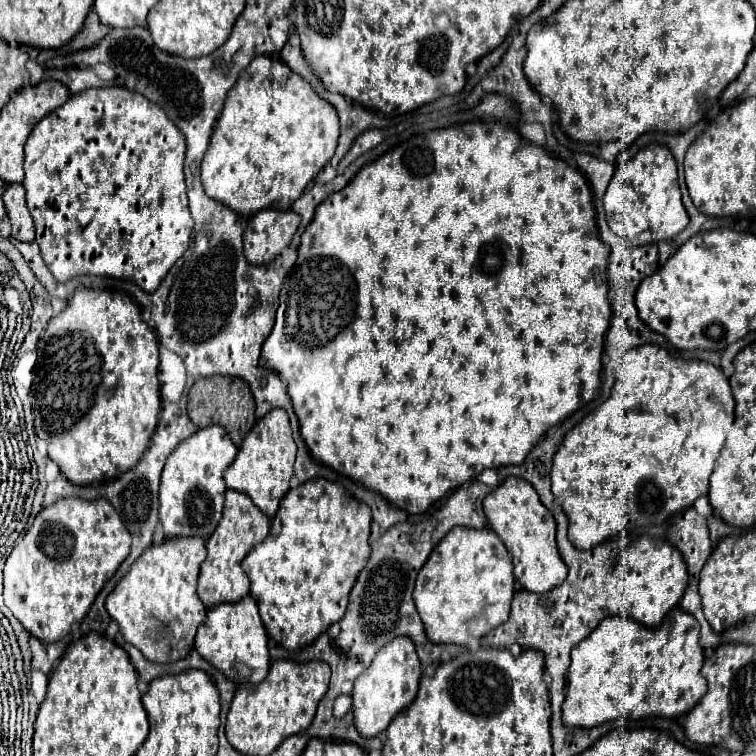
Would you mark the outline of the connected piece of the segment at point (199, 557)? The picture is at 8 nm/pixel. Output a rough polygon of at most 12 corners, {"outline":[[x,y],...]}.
{"outline":[[200,536],[152,544],[106,598],[126,642],[176,662],[204,624]]}

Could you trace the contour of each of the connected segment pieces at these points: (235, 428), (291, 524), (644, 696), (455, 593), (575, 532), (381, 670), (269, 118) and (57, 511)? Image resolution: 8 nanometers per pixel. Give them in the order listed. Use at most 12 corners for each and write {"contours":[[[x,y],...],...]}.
{"contours":[[[236,376],[198,378],[188,416],[224,426],[236,446],[256,422],[254,396]],[[314,478],[242,560],[270,638],[344,616],[370,506]],[[606,618],[572,650],[562,722],[680,716],[700,624]],[[454,526],[422,566],[434,644],[508,618],[512,560],[492,528]],[[648,344],[566,432],[552,494],[588,550],[708,494],[728,378]],[[400,636],[354,682],[366,738],[414,702],[422,666]],[[282,60],[228,92],[200,166],[242,216],[286,210],[338,114]],[[58,500],[4,564],[38,640],[82,622],[130,554],[106,500]]]}

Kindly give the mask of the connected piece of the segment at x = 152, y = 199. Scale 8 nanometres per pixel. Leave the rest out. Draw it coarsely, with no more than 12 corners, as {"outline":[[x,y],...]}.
{"outline":[[92,88],[26,142],[58,282],[154,292],[194,228],[180,128]]}

